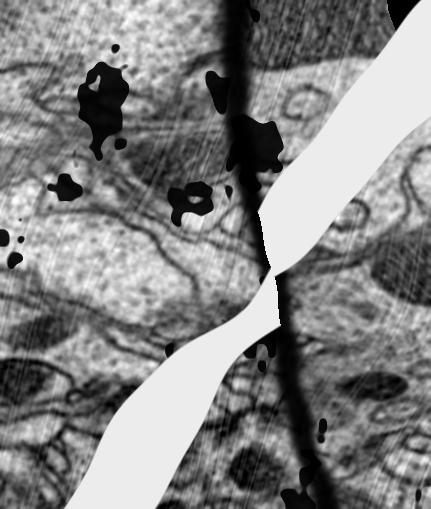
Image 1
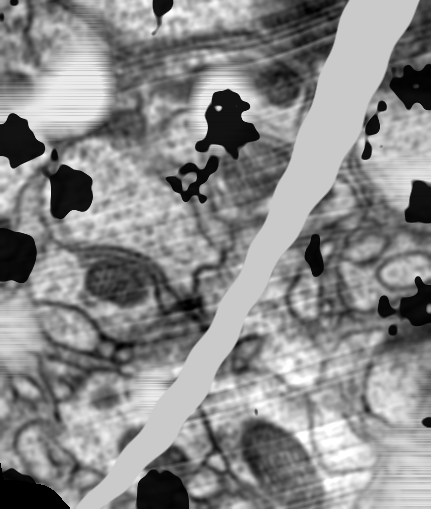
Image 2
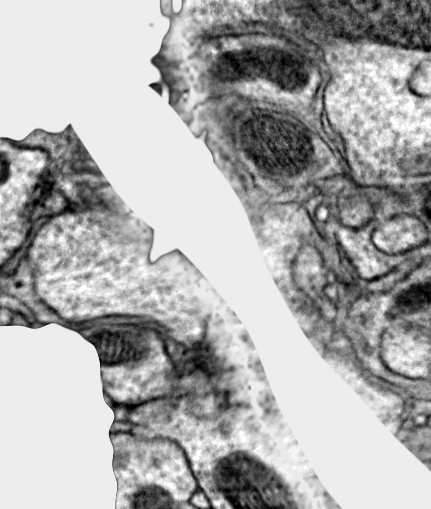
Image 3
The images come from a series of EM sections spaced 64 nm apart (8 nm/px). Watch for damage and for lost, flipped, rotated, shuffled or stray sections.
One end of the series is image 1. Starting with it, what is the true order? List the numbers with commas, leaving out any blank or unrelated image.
1, 3, 2

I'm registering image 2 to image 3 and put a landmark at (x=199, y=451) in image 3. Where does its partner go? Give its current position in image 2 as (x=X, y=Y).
(x=219, y=412)

